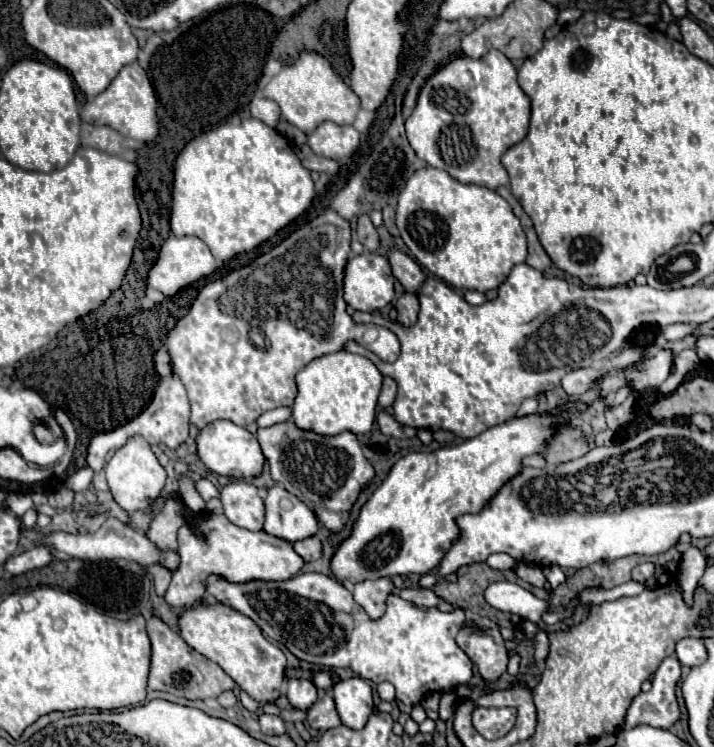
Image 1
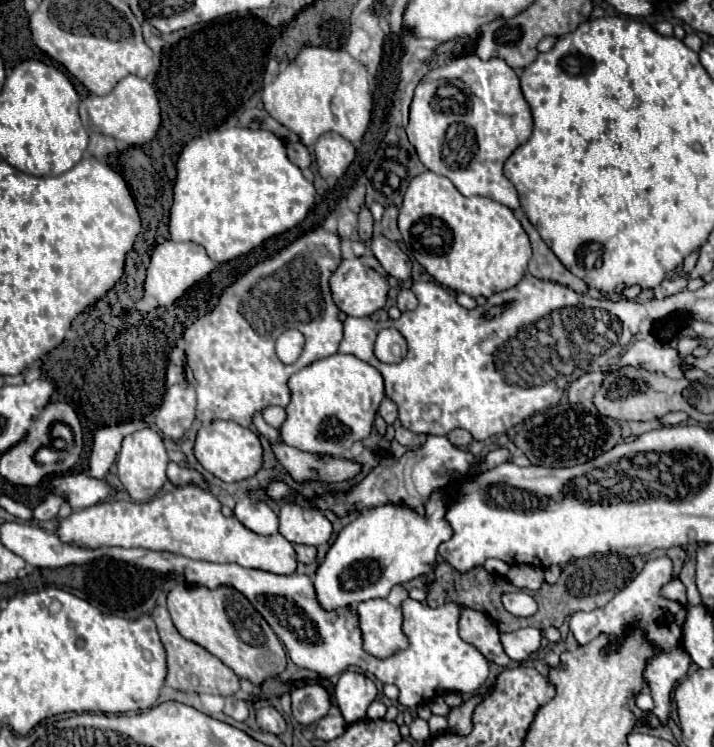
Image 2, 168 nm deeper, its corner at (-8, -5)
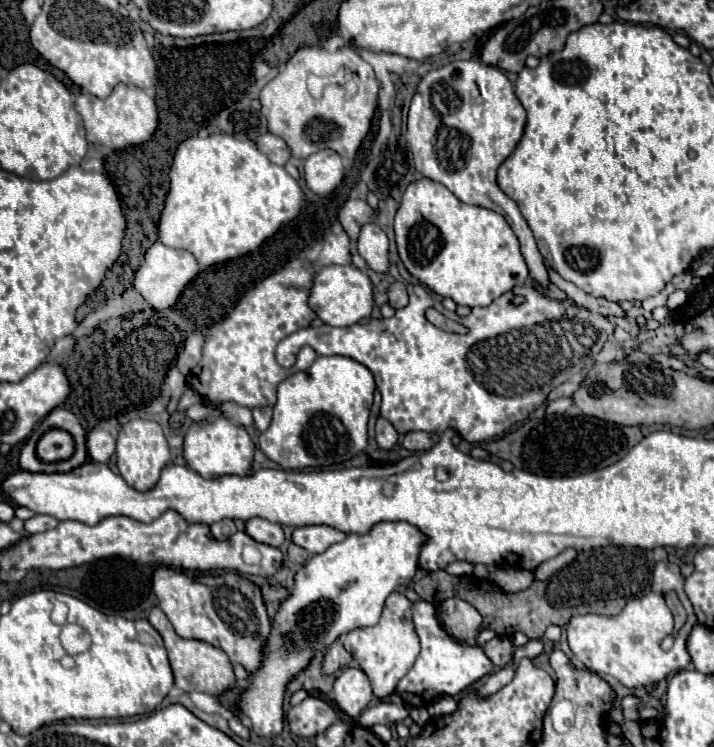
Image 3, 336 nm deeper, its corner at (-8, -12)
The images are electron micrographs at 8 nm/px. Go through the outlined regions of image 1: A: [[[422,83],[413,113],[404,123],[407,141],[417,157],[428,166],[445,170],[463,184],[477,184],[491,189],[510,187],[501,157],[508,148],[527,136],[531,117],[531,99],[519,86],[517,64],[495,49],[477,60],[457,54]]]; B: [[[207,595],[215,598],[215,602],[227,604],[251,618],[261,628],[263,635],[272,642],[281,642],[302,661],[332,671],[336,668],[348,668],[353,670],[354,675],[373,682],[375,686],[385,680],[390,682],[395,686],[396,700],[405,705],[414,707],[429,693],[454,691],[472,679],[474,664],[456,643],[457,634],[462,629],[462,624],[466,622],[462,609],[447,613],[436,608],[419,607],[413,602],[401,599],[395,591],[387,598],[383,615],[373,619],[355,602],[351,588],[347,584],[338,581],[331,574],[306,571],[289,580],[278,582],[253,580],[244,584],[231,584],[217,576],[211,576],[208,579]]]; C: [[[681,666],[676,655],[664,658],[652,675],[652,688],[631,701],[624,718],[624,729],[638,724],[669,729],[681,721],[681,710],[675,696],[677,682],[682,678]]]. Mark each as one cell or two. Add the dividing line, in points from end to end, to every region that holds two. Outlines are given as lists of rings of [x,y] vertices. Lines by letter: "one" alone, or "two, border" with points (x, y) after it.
A: one
B: one
C: one

